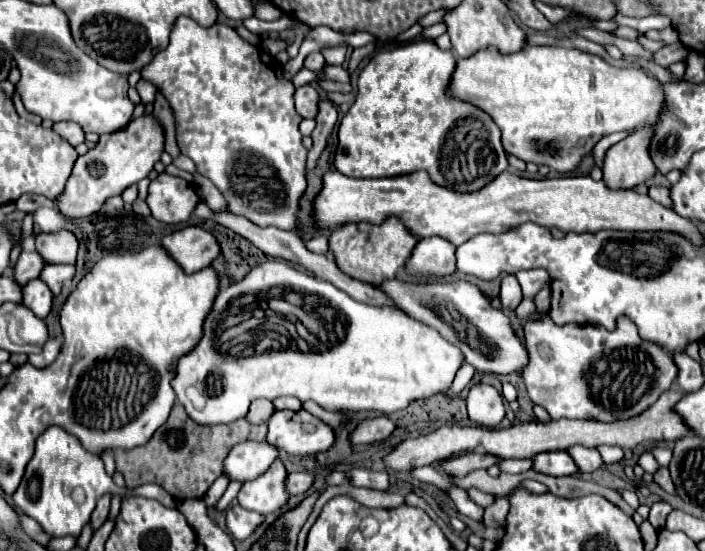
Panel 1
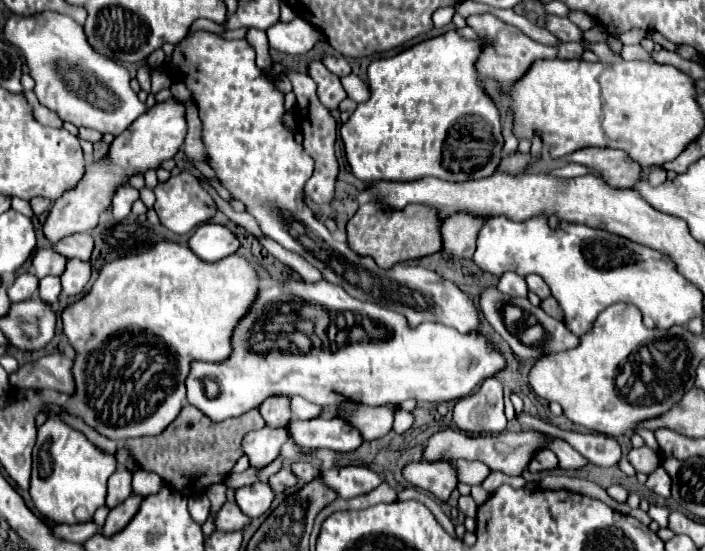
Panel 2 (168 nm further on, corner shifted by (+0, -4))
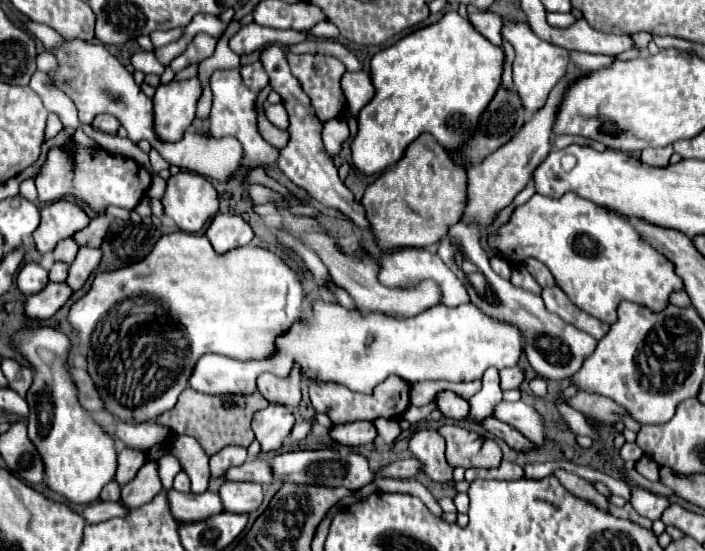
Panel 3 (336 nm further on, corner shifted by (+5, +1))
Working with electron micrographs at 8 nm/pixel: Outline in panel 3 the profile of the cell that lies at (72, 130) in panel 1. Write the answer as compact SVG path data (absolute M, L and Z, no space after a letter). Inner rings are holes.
M97 115L95 121L93 121L93 127L101 129L105 133L117 133L117 129L121 127L121 123L113 115Z

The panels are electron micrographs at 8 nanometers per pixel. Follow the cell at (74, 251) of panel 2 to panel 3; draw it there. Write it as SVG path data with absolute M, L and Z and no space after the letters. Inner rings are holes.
M97 215L89 221L87 227L83 227L81 231L75 233L75 241L79 245L87 245L87 247L99 247L101 241L105 239L109 227L111 227L113 219L109 215Z

